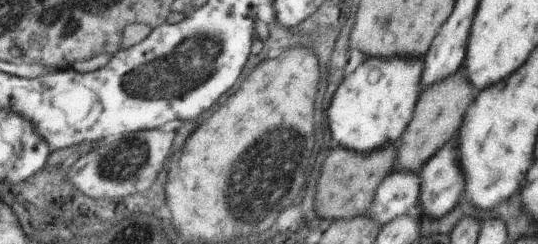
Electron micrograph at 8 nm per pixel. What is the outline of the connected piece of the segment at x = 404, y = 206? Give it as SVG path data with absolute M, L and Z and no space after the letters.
M395 170L395 173L387 177L382 185L379 186L374 206L371 207L368 215L374 220L381 222L383 227L397 216L414 212L420 203L420 183L420 171L411 173L407 170Z

